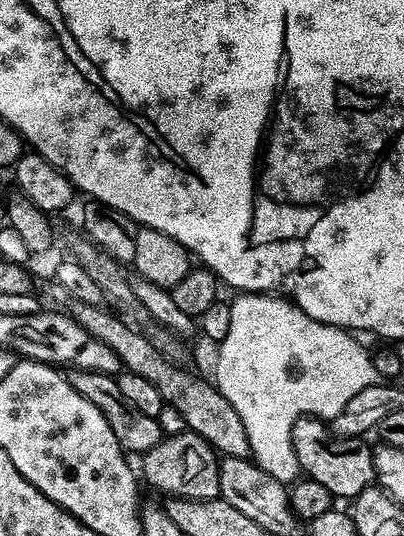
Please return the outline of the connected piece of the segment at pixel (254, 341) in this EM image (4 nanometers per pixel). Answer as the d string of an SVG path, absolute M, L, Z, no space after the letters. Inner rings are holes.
M238 293L233 297L235 299L230 299L228 303L231 313L231 323L228 325L227 336L217 344L218 360L214 363L214 376L212 376L212 379L218 390L230 402L233 409L236 409L240 421L243 422L244 429L247 430L248 445L250 446L250 455L252 456L253 462L261 467L266 474L276 477L276 481L290 485L300 475L300 468L296 461L296 453L290 448L290 434L292 433L292 425L294 422L303 417L317 417L323 421L334 419L336 413L340 413L340 409L344 409L344 405L348 405L348 401L352 401L352 397L356 397L356 393L360 393L360 389L368 389L373 383L379 382L379 377L374 368L371 352L369 350L366 352L354 340L357 338L349 330L316 321L312 317L305 315L299 307L295 307L291 300L285 297L279 297L274 293Z

